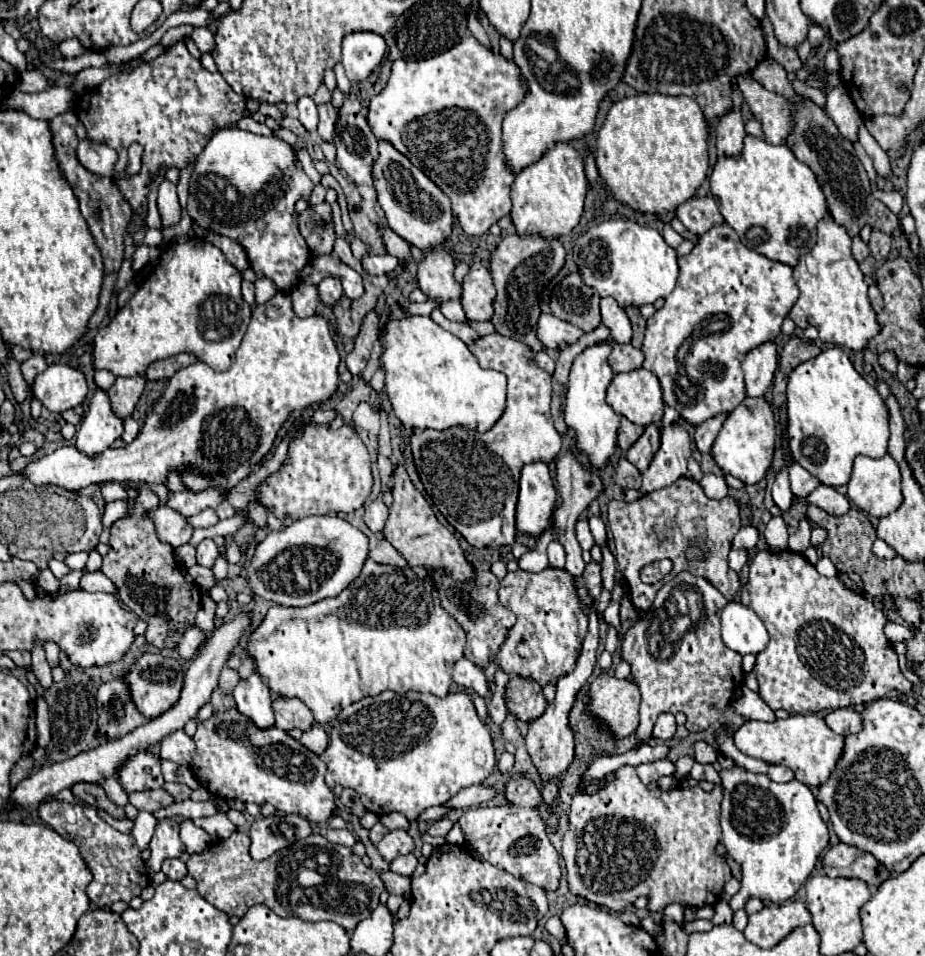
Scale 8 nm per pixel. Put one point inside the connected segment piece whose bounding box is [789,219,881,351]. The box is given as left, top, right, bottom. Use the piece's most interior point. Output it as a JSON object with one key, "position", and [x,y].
{"position":[833,298]}

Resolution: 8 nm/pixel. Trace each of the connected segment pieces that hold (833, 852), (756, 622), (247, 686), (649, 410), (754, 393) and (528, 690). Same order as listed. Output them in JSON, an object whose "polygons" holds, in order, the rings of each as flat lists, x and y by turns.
{"polygons":[[[845,843,829,847,823,853,821,863,829,877,861,879,869,887,881,887,881,883,891,877,891,871,883,863,879,863,871,853]],[[731,601,721,613,721,637,723,643,739,653,761,653,769,643,769,633,755,611,739,601]],[[251,673,249,679,241,679,233,689,237,709,249,717,257,727,265,729,273,725,273,709,269,687,261,681,257,673]],[[647,369,617,373,607,387,607,403,615,413,641,427,661,423,665,405,659,379]],[[763,343,751,349,741,363,745,373,747,397,763,397,777,369,777,349,773,343]],[[515,675,509,679,505,703,507,703,507,709,513,715,517,715,521,721,537,719,547,709,547,699,543,697,539,683,521,675]]]}

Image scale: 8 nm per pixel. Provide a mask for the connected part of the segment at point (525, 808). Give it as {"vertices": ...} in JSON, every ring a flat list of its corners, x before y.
{"vertices":[[515,773,505,781,503,797,507,805,467,809,459,817,465,841,491,865,509,871,517,879,525,879,533,885,539,885,545,891,557,891,561,879,559,853,551,845,545,831,545,823,539,813,541,791,537,789,533,779,523,773]]}

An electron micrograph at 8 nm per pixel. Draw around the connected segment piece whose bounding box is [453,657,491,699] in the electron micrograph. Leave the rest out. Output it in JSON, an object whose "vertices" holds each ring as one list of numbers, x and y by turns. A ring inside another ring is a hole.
{"vertices":[[465,657,455,663,453,681,455,681,457,685,463,685,463,687,473,689,473,691,475,691,477,695,481,695,483,699,491,697,491,691,489,691,489,683,487,683,485,673,483,673,475,663,471,663,471,661,465,659]]}

